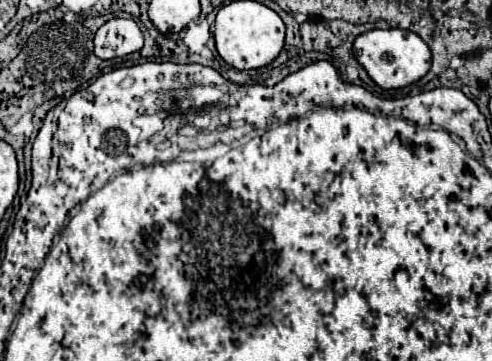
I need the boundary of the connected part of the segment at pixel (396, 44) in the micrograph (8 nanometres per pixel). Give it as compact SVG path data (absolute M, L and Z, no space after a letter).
M400 28L368 30L360 34L354 42L354 54L356 54L356 60L366 68L368 76L384 90L404 88L420 80L430 70L430 60L432 60L432 54L426 42L418 34L410 30L400 30Z

